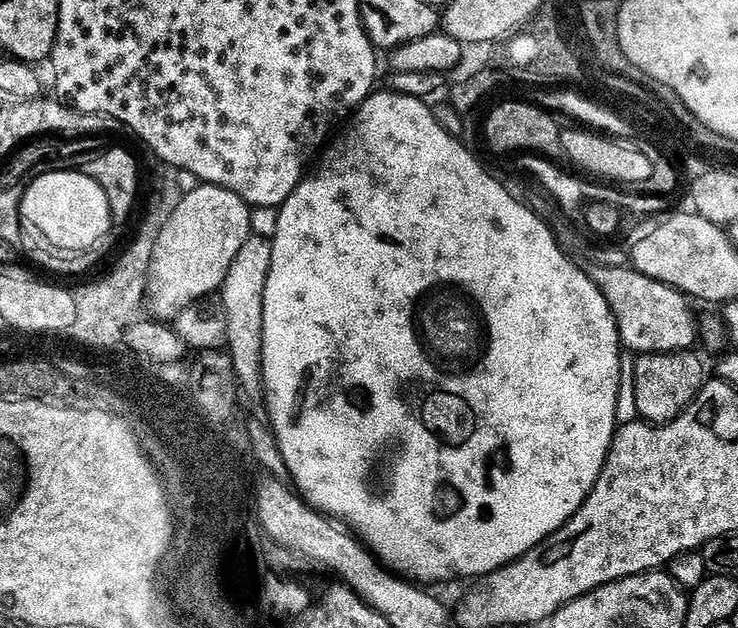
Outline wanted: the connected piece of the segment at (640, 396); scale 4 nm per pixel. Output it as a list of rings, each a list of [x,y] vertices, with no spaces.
[[[695,351],[649,352],[641,355],[632,372],[632,396],[636,399],[636,412],[641,421],[649,424],[668,424],[686,411],[706,383],[704,364]]]

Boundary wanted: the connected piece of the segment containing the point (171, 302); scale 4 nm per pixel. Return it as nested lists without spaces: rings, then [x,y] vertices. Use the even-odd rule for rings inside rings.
[[[201,183],[196,187],[200,188],[183,193],[178,210],[168,219],[154,245],[153,262],[148,272],[146,308],[160,322],[175,321],[188,308],[204,302],[200,300],[206,299],[211,292],[219,293],[239,250],[254,232],[253,209],[238,194],[234,194],[229,188],[219,188],[213,184]]]

